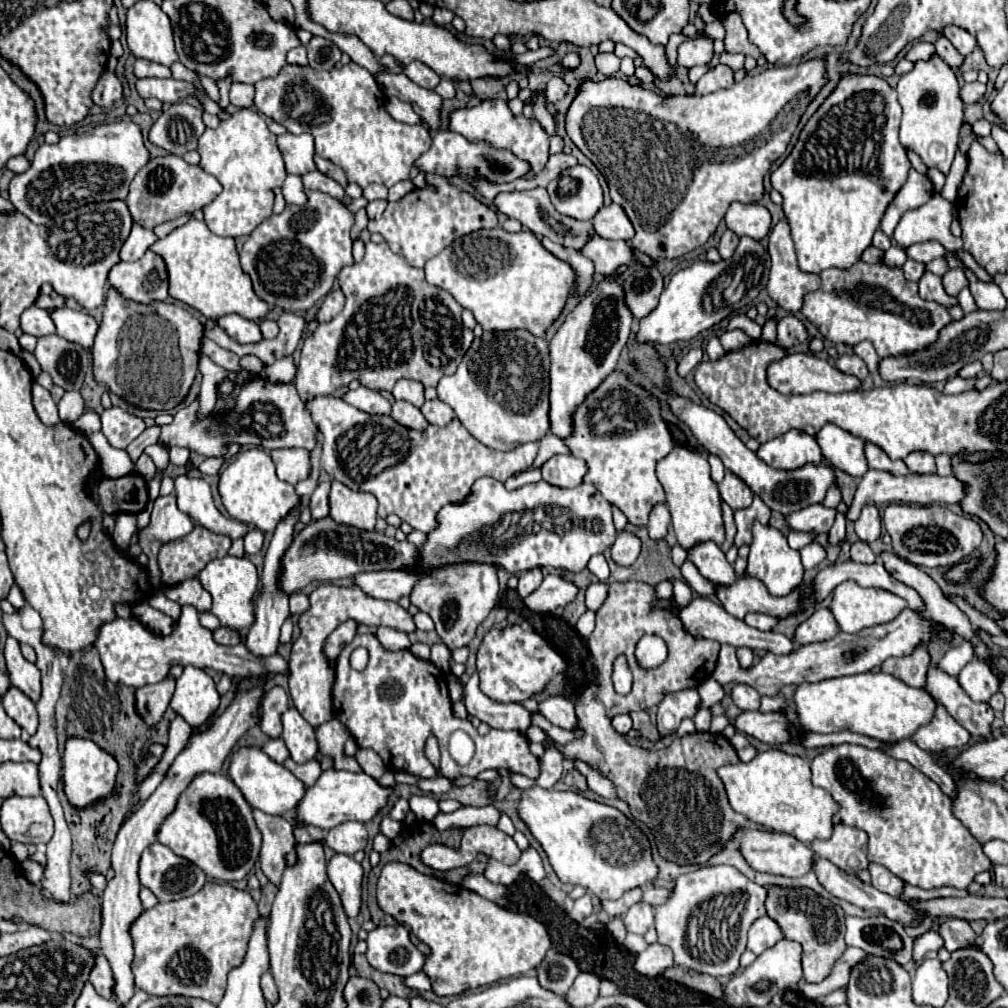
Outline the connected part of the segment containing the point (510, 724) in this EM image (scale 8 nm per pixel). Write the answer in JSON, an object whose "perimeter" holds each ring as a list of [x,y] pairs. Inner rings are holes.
{"perimeter":[[[472,674],[466,682],[464,706],[470,716],[476,716],[490,728],[518,732],[526,732],[530,728],[530,712],[520,704],[500,704],[490,700],[478,686],[478,674]]]}

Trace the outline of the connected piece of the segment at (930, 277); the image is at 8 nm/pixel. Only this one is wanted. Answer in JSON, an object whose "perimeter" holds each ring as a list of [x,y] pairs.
{"perimeter":[[[926,272],[926,274],[922,276],[922,280],[918,282],[918,286],[920,286],[920,296],[924,296],[924,300],[938,302],[938,304],[942,304],[942,306],[946,306],[946,308],[958,304],[956,296],[946,294],[946,290],[944,290],[944,286],[942,286],[942,278],[936,276],[936,274],[932,274],[932,272]]]}

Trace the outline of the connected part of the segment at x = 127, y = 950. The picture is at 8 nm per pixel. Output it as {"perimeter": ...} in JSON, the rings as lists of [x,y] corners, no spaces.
{"perimeter":[[[248,680],[244,682],[244,690],[238,692],[238,696],[232,700],[232,704],[214,720],[214,726],[206,734],[194,734],[190,738],[190,744],[176,756],[174,764],[168,770],[168,776],[162,780],[162,784],[156,788],[156,792],[144,802],[144,806],[120,828],[114,850],[112,850],[112,868],[116,876],[108,882],[108,888],[104,890],[100,904],[102,904],[102,930],[100,930],[100,952],[110,962],[112,974],[114,974],[114,998],[118,1006],[126,1006],[128,1000],[134,996],[134,976],[132,976],[132,936],[128,928],[132,926],[132,920],[140,916],[142,904],[138,898],[140,892],[140,880],[138,880],[138,862],[144,852],[144,848],[152,846],[156,842],[156,832],[164,818],[176,808],[176,800],[182,794],[182,790],[190,784],[190,780],[200,772],[220,772],[224,766],[224,760],[232,752],[236,740],[252,726],[258,724],[258,702],[262,694],[262,682]]]}

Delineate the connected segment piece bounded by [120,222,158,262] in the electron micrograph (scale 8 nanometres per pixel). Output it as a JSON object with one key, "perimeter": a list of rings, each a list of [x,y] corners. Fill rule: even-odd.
{"perimeter":[[[132,224],[132,232],[128,236],[128,240],[124,242],[122,250],[120,250],[120,260],[122,262],[132,262],[132,260],[138,260],[144,256],[144,252],[158,240],[158,236],[148,230],[148,228],[142,228],[140,224]]]}

